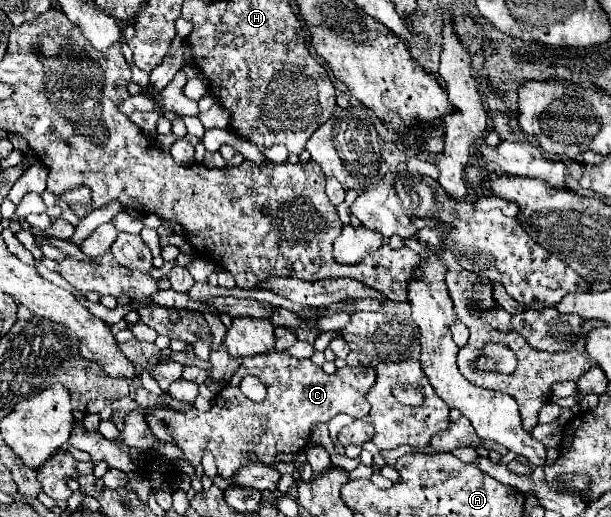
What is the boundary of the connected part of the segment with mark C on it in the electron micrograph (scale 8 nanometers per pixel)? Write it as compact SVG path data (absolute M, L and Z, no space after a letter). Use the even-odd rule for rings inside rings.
M270 352L270 354L244 358L244 362L234 372L228 386L216 394L212 410L198 412L196 408L192 408L190 412L176 412L176 410L168 410L168 408L154 408L154 410L146 412L146 420L148 420L152 434L160 442L172 442L172 444L180 446L184 452L182 458L192 462L192 466L200 464L204 450L210 450L216 458L218 472L224 478L230 478L240 466L246 466L250 462L246 458L248 452L254 452L258 458L262 458L262 462L276 464L276 458L274 458L276 454L303 451L310 440L310 432L316 424L328 422L340 412L350 414L354 418L366 418L370 412L370 404L366 402L364 396L374 384L376 384L376 372L370 366L344 366L344 368L336 370L336 374L328 376L320 366L312 364L312 360L298 360L286 352ZM244 376L256 376L266 386L266 398L262 402L250 402L240 392L240 380Z

